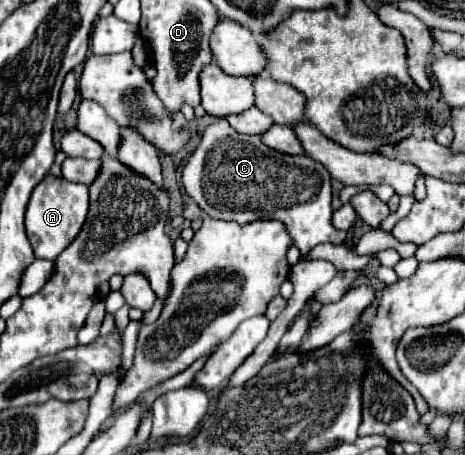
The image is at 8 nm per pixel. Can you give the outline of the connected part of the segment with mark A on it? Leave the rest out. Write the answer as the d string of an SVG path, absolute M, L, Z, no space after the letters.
M46 175L32 191L26 207L26 235L32 243L34 255L38 259L54 261L68 245L74 235L78 235L88 211L88 187L82 183L70 183L62 177Z

